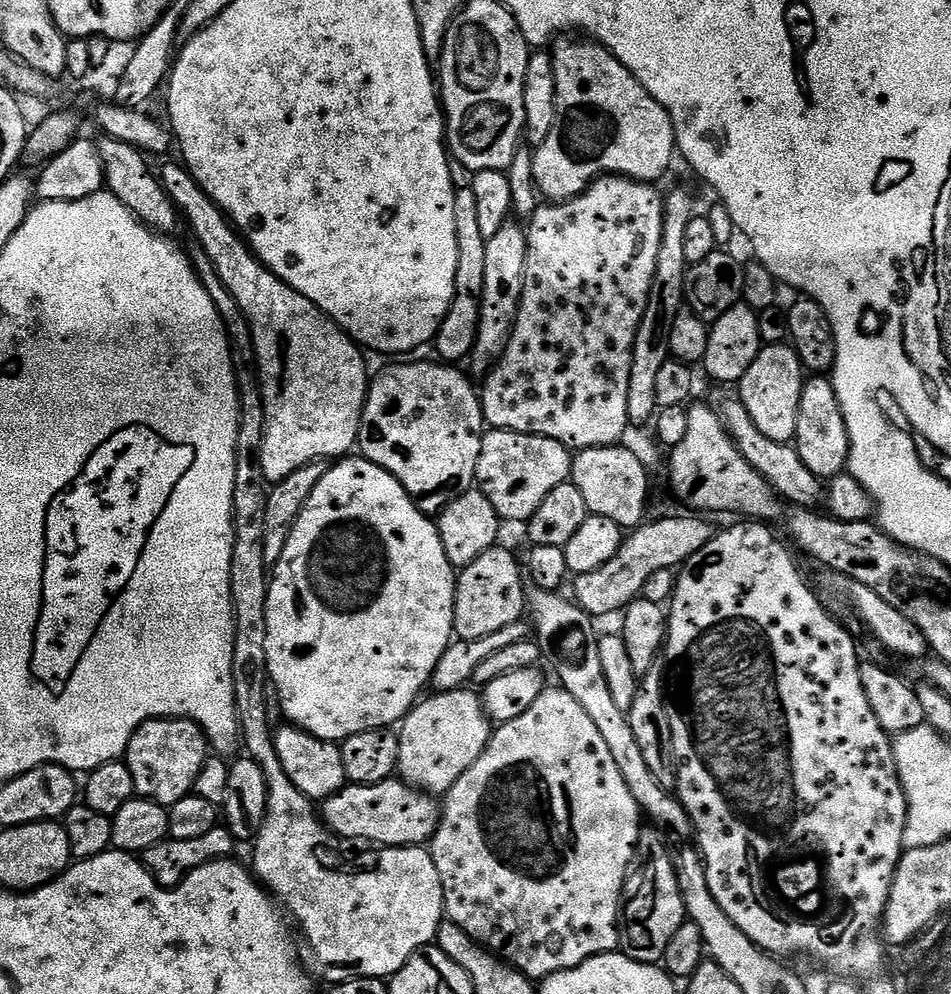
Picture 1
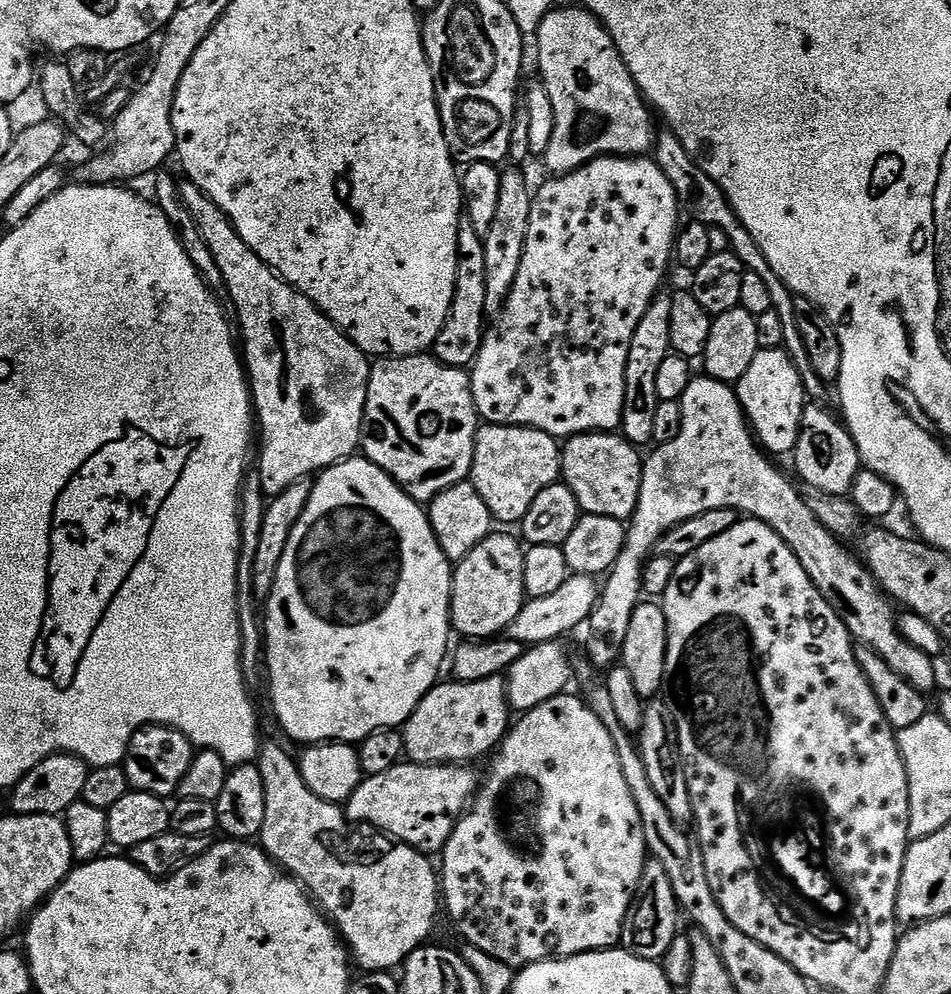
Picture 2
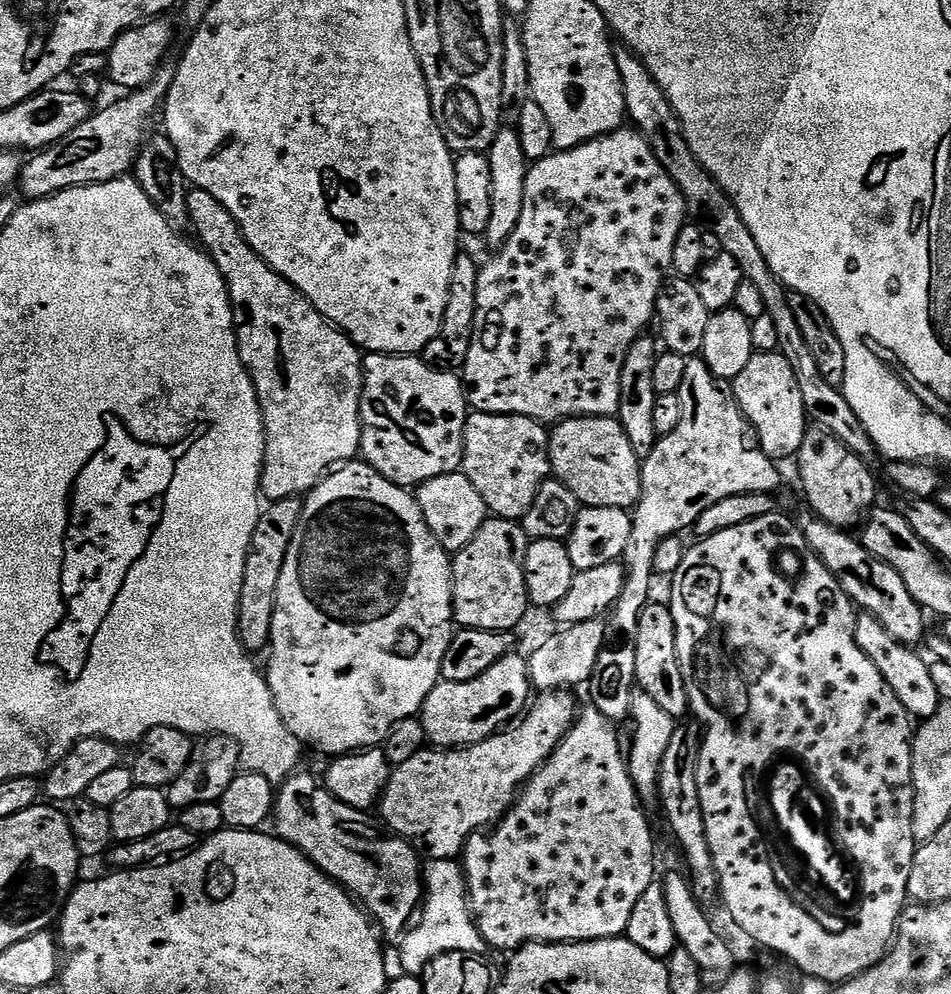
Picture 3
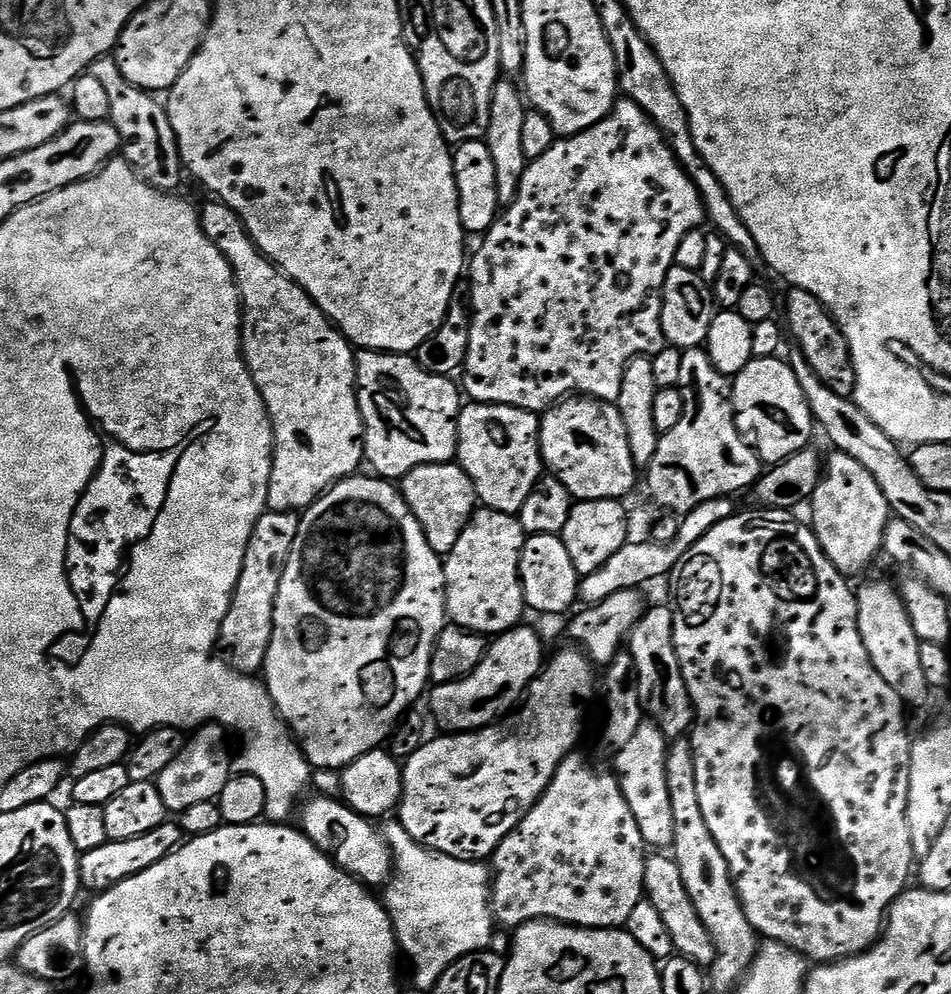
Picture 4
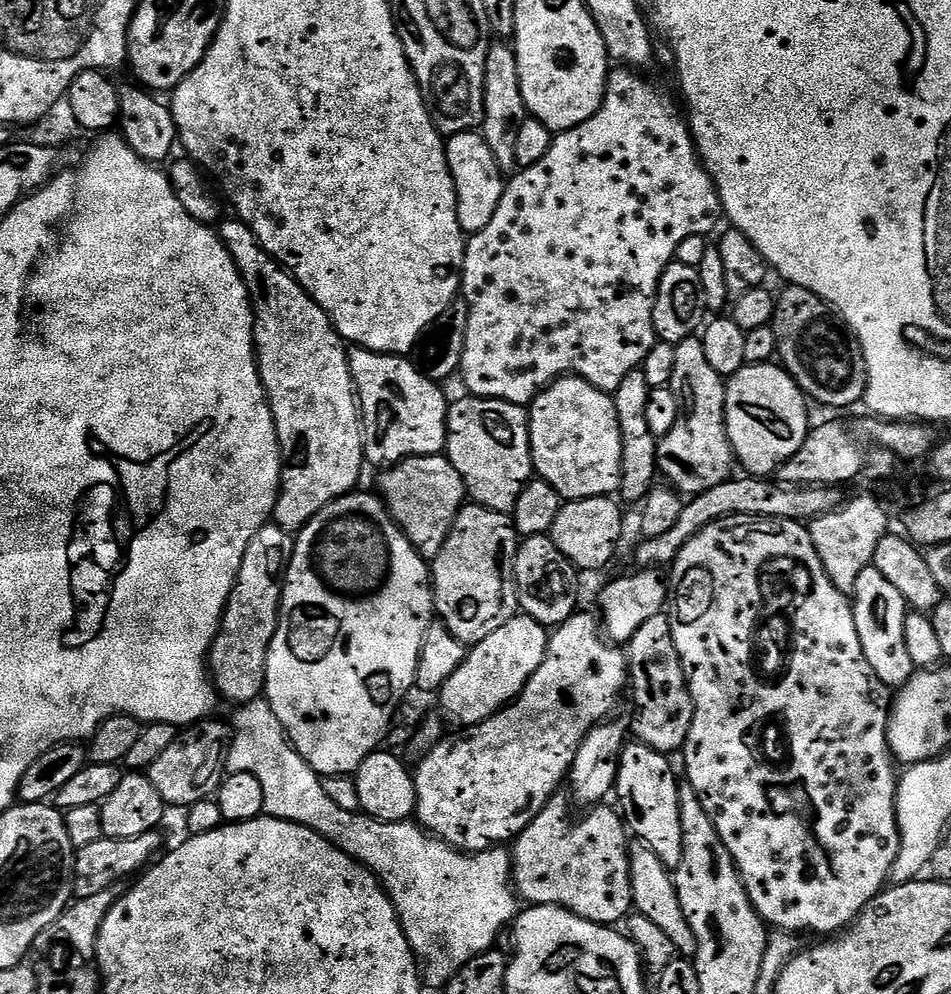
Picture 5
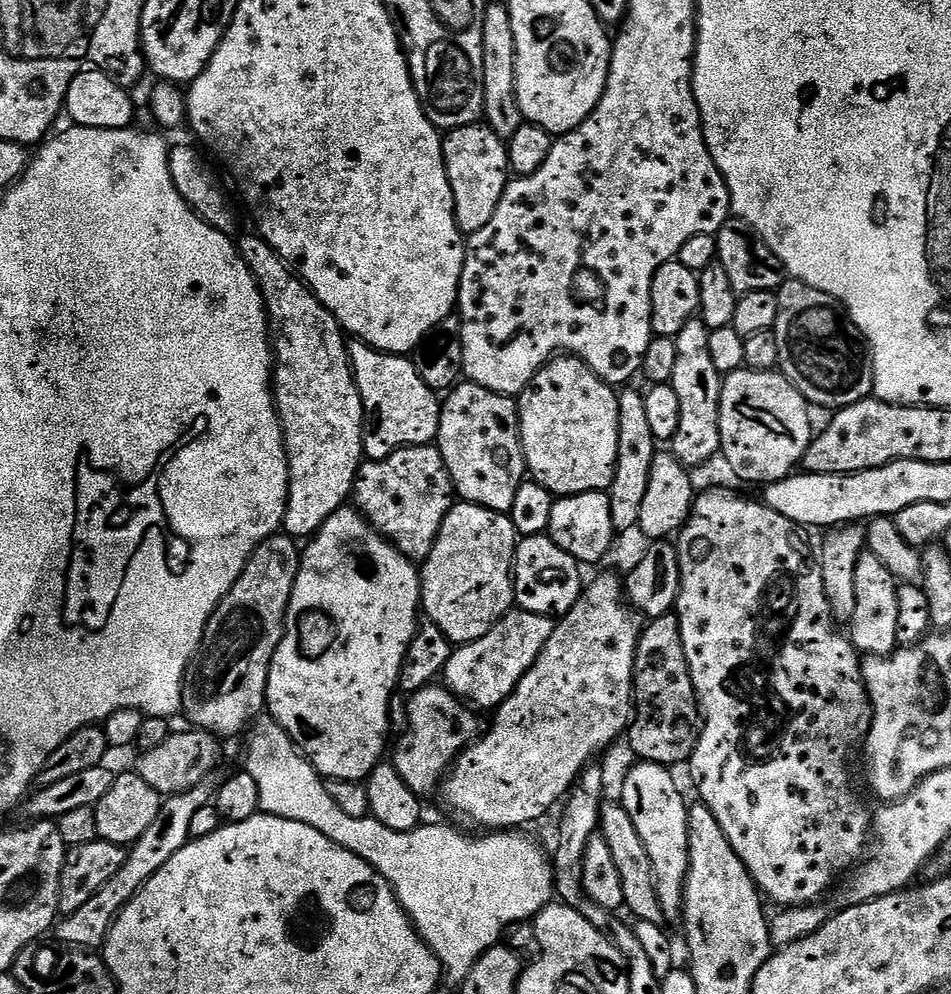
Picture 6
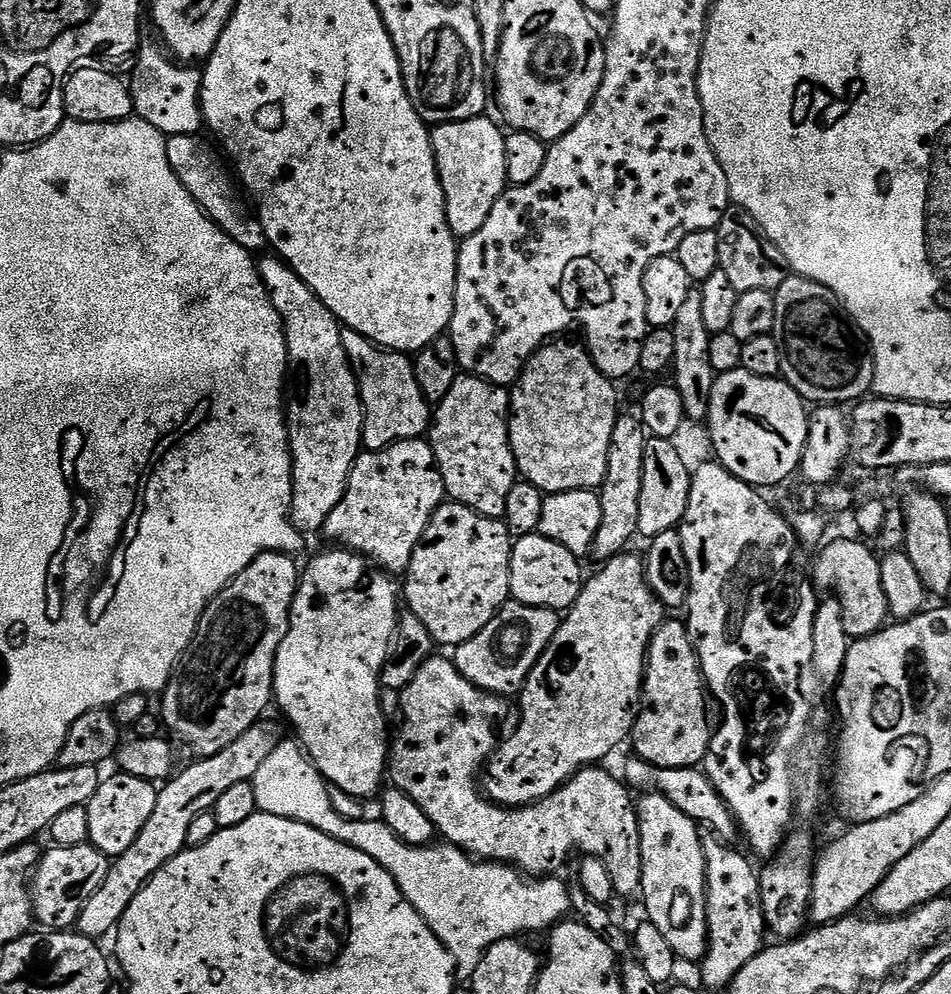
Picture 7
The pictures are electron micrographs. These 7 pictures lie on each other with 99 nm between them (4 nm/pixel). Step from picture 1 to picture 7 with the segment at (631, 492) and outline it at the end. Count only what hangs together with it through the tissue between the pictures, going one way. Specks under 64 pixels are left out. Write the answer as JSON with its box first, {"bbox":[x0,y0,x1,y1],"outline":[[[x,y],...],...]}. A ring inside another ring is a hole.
{"bbox":[508,338,618,494],"outline":[[[556,338],[544,345],[543,348],[533,354],[528,363],[525,364],[520,377],[516,379],[516,383],[510,388],[510,415],[508,417],[508,445],[512,448],[512,454],[516,460],[517,473],[527,483],[538,486],[538,490],[545,494],[554,492],[569,492],[570,490],[596,490],[604,483],[606,476],[606,462],[608,461],[608,451],[610,450],[610,438],[614,434],[614,426],[616,425],[616,417],[618,409],[616,409],[616,388],[617,385],[609,380],[607,376],[603,376],[596,368],[596,363],[592,360],[592,354],[588,351],[583,343],[571,344],[570,341],[564,340],[568,338]]]}

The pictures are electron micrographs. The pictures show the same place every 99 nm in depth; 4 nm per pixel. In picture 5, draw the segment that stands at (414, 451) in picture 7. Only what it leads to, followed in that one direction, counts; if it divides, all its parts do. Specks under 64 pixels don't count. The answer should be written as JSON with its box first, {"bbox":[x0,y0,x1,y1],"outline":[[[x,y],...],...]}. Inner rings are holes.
{"bbox":[378,455,466,562],"outline":[[[447,455],[411,456],[391,465],[380,476],[378,495],[388,506],[397,526],[406,534],[416,551],[431,562],[442,550],[461,508],[466,503],[464,483]]]}

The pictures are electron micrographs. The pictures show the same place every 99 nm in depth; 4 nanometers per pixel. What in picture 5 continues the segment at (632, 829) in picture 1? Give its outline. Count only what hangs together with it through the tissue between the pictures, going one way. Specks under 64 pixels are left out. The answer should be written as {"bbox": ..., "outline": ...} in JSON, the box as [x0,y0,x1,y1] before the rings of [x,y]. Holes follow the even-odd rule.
{"bbox":[511,796,633,925],"outline":[[[553,796],[547,806],[533,818],[530,826],[526,826],[526,830],[522,830],[511,845],[511,882],[515,893],[528,906],[553,904],[595,924],[619,925],[619,920],[621,919],[621,923],[633,911],[628,826],[624,823],[623,815],[615,807],[604,808],[608,806],[589,807],[585,811],[588,813],[576,824],[575,818],[572,817],[573,805],[569,797],[564,796]]]}

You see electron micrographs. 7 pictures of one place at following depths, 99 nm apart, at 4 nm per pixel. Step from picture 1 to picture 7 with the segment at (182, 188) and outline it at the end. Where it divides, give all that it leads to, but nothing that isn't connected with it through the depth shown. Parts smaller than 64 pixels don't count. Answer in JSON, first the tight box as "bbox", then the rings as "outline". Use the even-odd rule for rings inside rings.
{"bbox":[259,254,364,534],"outline":[[[275,254],[259,257],[260,281],[266,286],[272,299],[274,310],[284,323],[284,337],[288,347],[288,370],[290,391],[286,400],[286,423],[288,425],[288,445],[292,451],[292,514],[293,526],[302,534],[319,533],[326,518],[342,502],[348,479],[357,456],[362,451],[364,438],[364,407],[360,401],[360,388],[356,384],[356,374],[342,346],[342,325],[330,309],[318,299],[298,278],[298,274],[285,260]]]}

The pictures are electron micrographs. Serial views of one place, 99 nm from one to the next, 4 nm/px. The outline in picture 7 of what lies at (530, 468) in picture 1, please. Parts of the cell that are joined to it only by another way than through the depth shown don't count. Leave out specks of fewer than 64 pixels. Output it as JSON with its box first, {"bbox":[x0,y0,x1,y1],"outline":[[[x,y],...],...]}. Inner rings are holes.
{"bbox":[426,374,518,520],"outline":[[[460,374],[446,398],[435,405],[426,433],[445,493],[489,520],[503,517],[506,494],[518,482],[516,460],[508,445],[509,415],[510,396],[501,385]]]}

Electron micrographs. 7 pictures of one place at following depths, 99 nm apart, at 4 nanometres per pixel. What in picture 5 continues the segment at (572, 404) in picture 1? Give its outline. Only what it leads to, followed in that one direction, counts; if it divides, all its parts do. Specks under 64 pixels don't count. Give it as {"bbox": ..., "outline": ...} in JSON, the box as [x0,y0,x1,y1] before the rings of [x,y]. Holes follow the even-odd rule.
{"bbox":[459,70,722,406],"outline":[[[632,70],[616,71],[608,77],[604,101],[597,112],[568,132],[559,133],[553,139],[550,150],[546,150],[546,158],[542,158],[542,162],[534,162],[534,166],[529,168],[520,168],[505,183],[502,202],[498,202],[498,210],[494,210],[490,226],[481,232],[471,233],[467,241],[464,249],[462,299],[468,304],[468,325],[459,375],[464,376],[467,391],[473,396],[528,406],[553,380],[569,374],[580,376],[598,390],[615,394],[618,386],[622,386],[622,378],[637,371],[643,365],[646,354],[650,354],[650,350],[658,343],[652,325],[656,291],[662,274],[673,263],[678,246],[691,236],[707,237],[708,232],[714,231],[716,223],[722,220],[720,192],[712,181],[711,172],[700,158],[689,117],[682,111],[681,105],[679,108],[658,85],[643,80],[640,77],[643,75]]]}

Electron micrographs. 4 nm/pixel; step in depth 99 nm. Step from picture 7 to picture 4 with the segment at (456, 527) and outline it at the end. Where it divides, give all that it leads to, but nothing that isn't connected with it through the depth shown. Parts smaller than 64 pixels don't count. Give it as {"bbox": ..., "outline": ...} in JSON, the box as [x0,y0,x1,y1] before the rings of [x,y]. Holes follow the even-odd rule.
{"bbox":[443,507,526,638],"outline":[[[477,507],[454,550],[443,557],[448,620],[457,628],[492,638],[517,627],[526,613],[520,559],[526,533],[519,519],[498,510]]]}

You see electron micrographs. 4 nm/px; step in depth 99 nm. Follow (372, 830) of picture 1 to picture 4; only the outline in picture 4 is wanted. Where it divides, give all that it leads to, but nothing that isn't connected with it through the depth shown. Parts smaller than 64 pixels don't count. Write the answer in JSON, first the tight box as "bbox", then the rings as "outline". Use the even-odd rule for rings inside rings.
{"bbox":[398,646,597,861],"outline":[[[568,646],[565,652],[558,653],[553,660],[551,657],[545,663],[540,675],[528,685],[528,691],[522,703],[511,714],[497,720],[495,724],[487,724],[484,728],[479,728],[477,732],[439,734],[440,736],[434,737],[435,735],[433,735],[431,738],[425,739],[424,745],[418,750],[414,750],[414,754],[406,757],[402,764],[404,789],[398,809],[398,822],[404,827],[406,834],[410,834],[410,838],[414,838],[414,842],[418,842],[423,848],[429,848],[438,854],[446,854],[450,858],[458,858],[459,860],[487,861],[496,851],[496,847],[520,825],[522,818],[526,818],[528,811],[538,803],[540,795],[550,786],[560,763],[577,751],[576,743],[579,742],[580,735],[584,732],[584,719],[588,716],[588,707],[591,706],[595,696],[597,699],[597,669],[583,651]]]}

